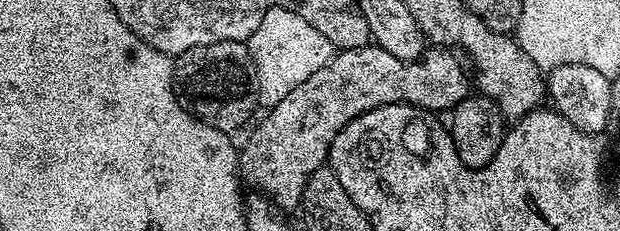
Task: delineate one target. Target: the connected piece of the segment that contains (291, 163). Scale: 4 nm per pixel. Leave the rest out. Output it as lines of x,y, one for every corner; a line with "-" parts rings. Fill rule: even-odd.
374,44
332,53
330,60
321,68
317,68
317,72
313,72
313,76
309,76
309,80
297,84
297,88
293,88
293,92
289,92
277,105
270,107
266,111
267,115
260,120
259,127
248,136
247,143
238,151
239,173
242,181
246,185
248,182
255,189
252,191
262,192
266,195
280,211
282,211
281,209
298,211
303,201
303,189
309,176
313,176
313,172
327,162
327,153
333,144
333,136
337,136
337,132
341,132
341,128
345,128
345,124
349,124
357,116
378,106
398,102
418,106
420,110
432,112
454,110
455,106
461,104
461,100
465,100
473,90
468,67
466,65
463,67
459,63
460,55
458,53
455,55
443,50
447,48
433,49
437,50
428,49
413,62
399,60
397,56
385,52

